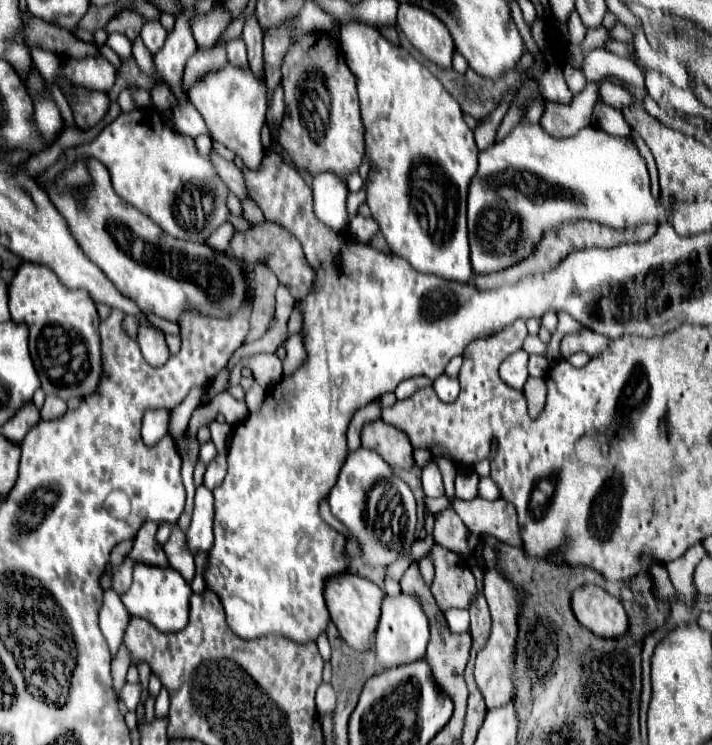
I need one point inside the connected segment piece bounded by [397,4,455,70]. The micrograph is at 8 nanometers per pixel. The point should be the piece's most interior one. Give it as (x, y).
(429, 35)

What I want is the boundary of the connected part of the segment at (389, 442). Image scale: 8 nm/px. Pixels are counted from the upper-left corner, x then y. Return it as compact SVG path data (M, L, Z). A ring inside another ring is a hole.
M381 418L363 426L361 446L373 448L391 468L411 470L415 466L409 436L395 426L385 424Z

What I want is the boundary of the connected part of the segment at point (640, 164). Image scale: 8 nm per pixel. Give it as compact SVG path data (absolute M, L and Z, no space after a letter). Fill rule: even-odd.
M519 122L501 142L495 142L493 146L489 146L487 150L479 152L479 170L475 174L475 178L471 180L471 186L469 186L469 212L467 212L467 222L469 222L469 244L471 244L471 266L477 274L491 274L491 272L499 272L499 270L505 270L521 260L525 260L527 256L531 256L537 248L537 244L543 240L545 232L547 230L553 230L565 222L579 222L579 220L591 220L591 222L599 222L599 224L605 224L609 228L615 228L615 230L627 230L627 228L635 228L639 224L667 224L671 222L671 198L661 194L655 196L653 190L651 190L651 182L649 182L649 172L647 172L647 166L645 166L645 158L639 154L635 142L631 138L621 138L621 136L613 136L613 134L607 134L603 132L601 128L595 128L595 126L587 126L583 128L581 132L577 132L575 136L571 138L553 138L549 136L547 132L543 132L543 128L539 124L529 124L529 122ZM525 178L533 178L529 180L529 196L525 196L517 184Z

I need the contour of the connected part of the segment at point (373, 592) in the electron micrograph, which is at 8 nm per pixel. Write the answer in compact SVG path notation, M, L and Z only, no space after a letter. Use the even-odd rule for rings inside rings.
M341 572L341 576L329 576L325 580L325 604L333 624L337 626L341 638L357 650L365 650L369 646L371 634L375 632L379 614L381 614L383 592L369 580L359 578L351 572Z

